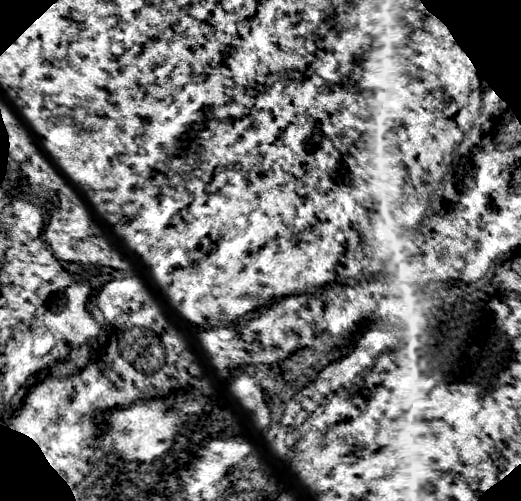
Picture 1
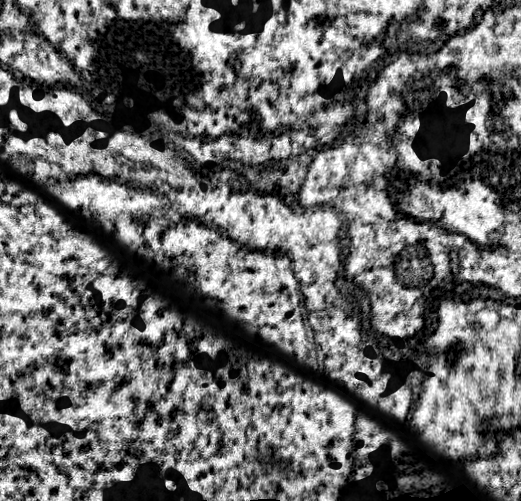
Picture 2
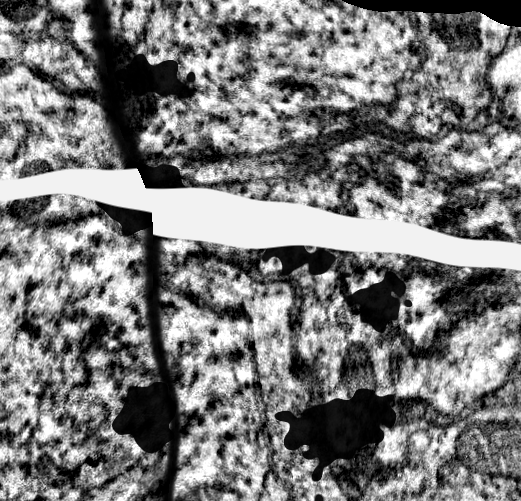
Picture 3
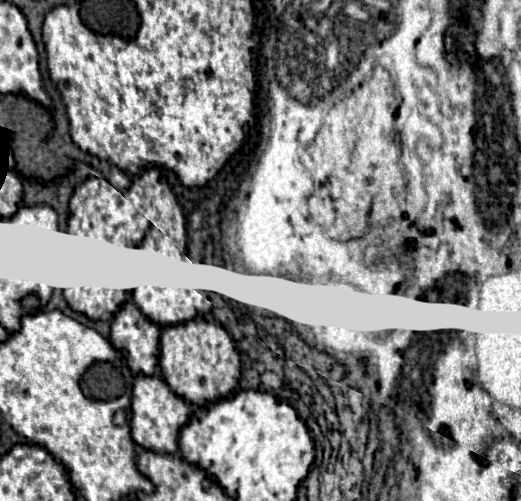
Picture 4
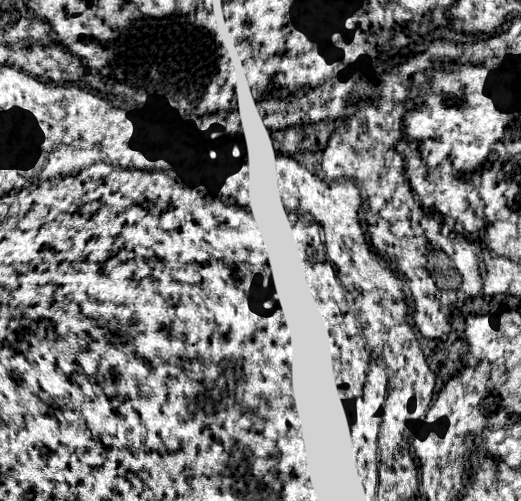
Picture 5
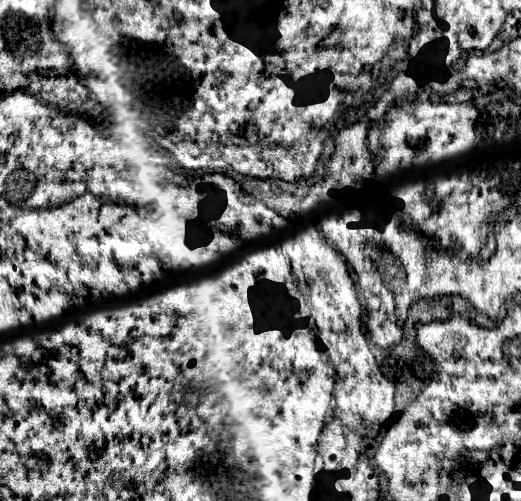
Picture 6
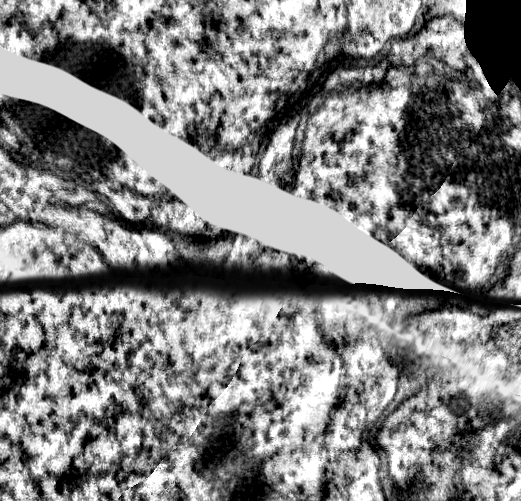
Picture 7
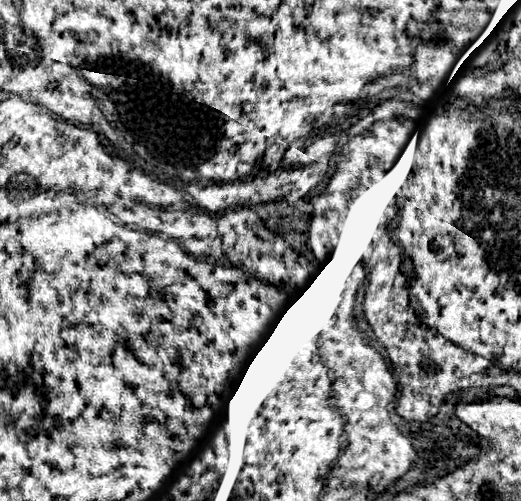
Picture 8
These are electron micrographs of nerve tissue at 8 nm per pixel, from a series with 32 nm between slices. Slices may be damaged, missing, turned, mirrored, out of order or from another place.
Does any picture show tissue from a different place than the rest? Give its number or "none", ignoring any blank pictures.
4

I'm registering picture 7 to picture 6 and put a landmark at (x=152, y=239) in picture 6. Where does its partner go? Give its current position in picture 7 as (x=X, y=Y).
(x=75, y=265)

